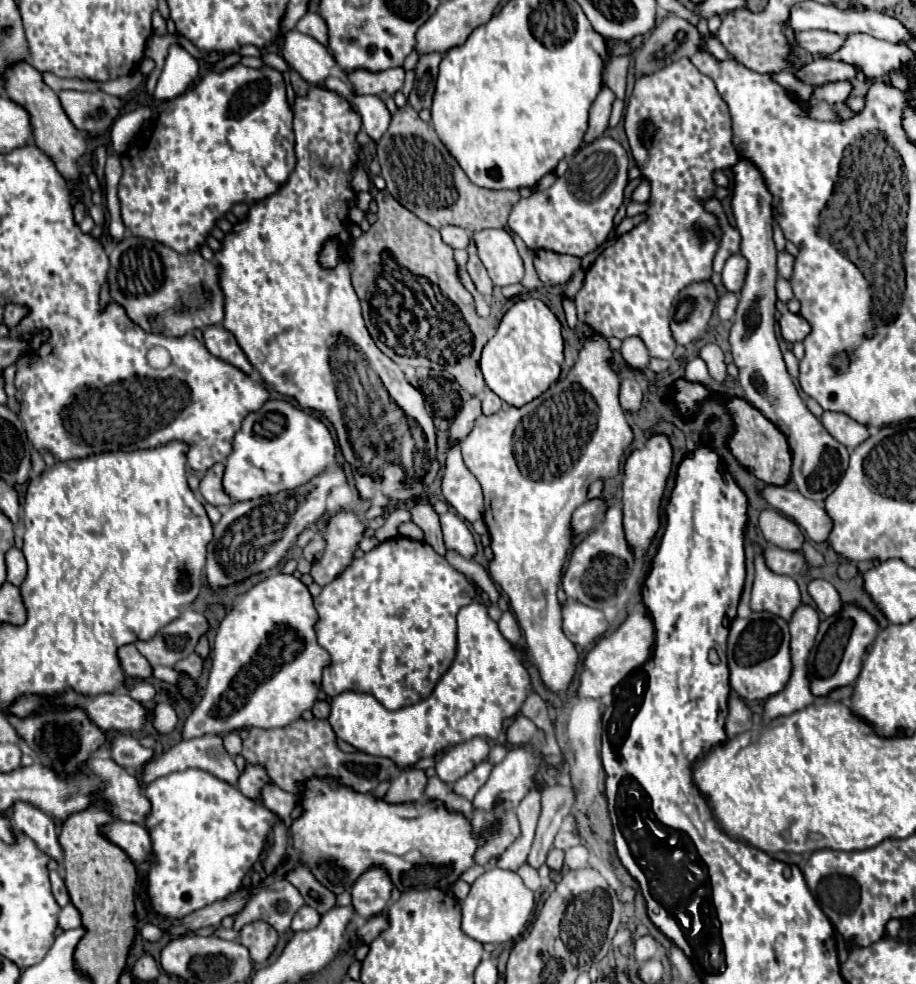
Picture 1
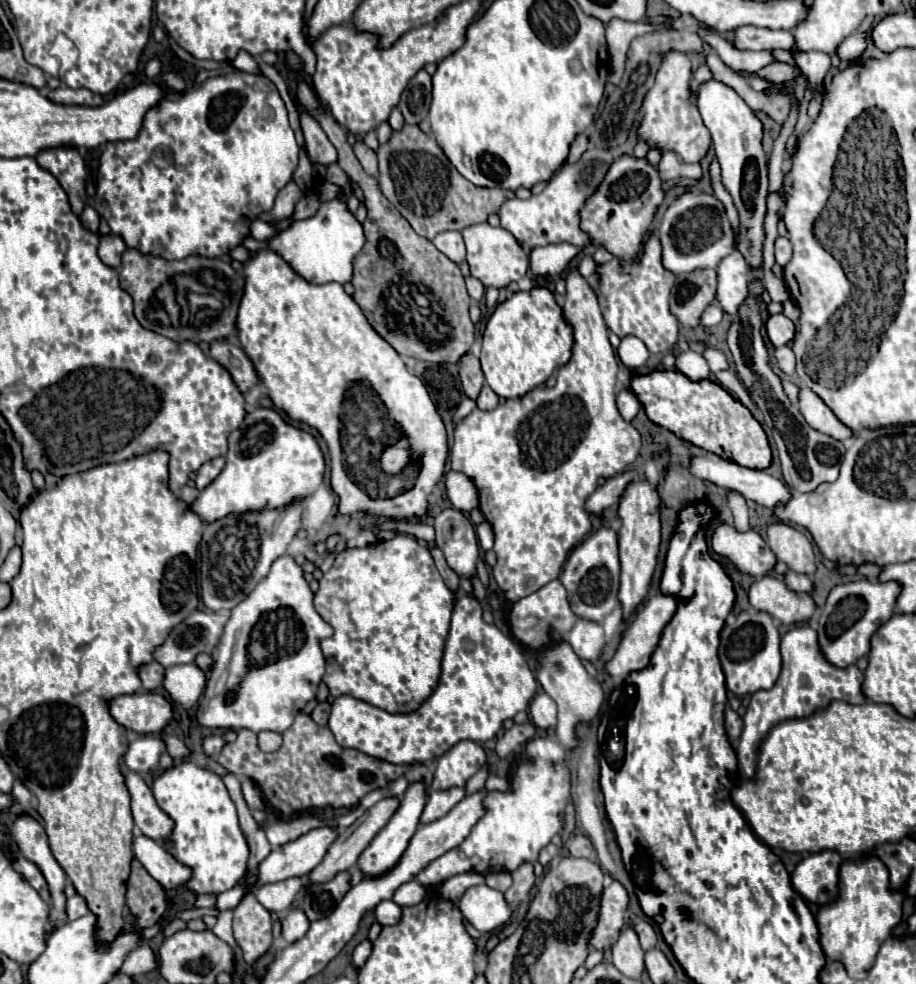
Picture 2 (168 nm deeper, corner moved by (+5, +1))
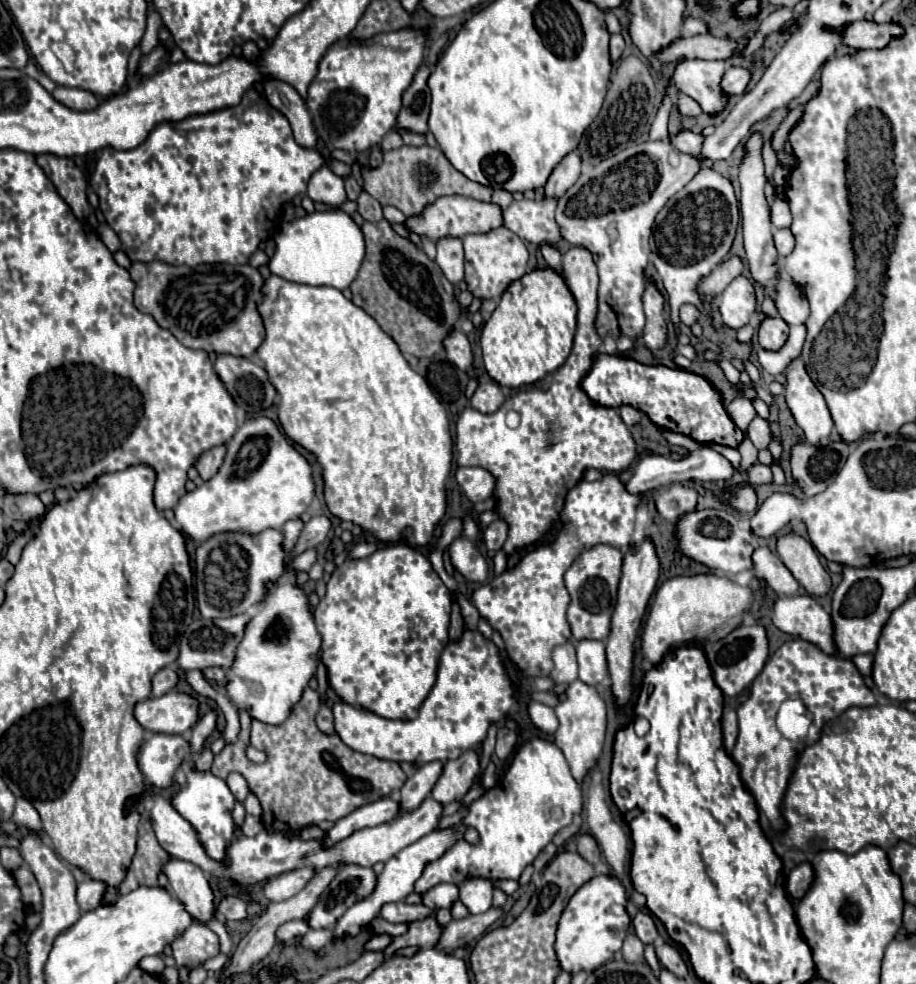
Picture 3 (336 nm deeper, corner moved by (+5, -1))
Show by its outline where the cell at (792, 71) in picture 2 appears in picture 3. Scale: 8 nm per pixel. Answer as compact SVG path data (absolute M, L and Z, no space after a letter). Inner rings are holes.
M731 66L731 68L725 70L719 88L723 88L723 92L727 92L729 96L743 94L749 78L751 78L751 70L741 68L741 66Z

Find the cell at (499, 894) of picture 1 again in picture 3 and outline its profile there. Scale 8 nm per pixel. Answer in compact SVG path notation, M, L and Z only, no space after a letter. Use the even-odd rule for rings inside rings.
M471 878L465 884L459 884L459 900L469 908L471 914L483 914L491 908L493 884L491 880Z

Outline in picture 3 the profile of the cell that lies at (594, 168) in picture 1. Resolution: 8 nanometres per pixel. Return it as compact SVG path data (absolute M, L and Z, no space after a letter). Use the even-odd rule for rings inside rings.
M537 198L537 200L521 200L511 202L511 206L503 212L505 226L513 230L519 238L529 240L537 246L555 244L561 240L559 226L555 222L555 198Z

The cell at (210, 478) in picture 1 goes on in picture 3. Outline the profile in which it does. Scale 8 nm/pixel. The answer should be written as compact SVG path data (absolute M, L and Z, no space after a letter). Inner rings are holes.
M219 446L219 448L211 448L207 450L195 464L199 476L203 480L209 480L211 476L215 476L215 472L219 470L219 466L223 464L223 458L225 458L225 446Z

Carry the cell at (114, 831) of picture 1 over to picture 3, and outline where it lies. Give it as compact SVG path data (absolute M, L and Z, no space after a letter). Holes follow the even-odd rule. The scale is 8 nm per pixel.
M169 860L163 866L169 878L171 892L185 904L185 910L199 922L209 922L215 918L213 890L209 886L203 870L185 860Z

